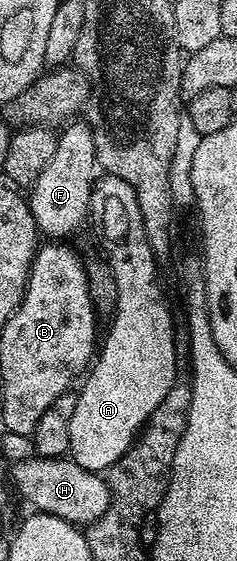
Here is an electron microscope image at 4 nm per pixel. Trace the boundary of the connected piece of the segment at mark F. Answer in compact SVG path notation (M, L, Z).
M78 121L69 122L59 132L54 157L45 165L42 173L38 173L27 196L28 208L32 211L37 232L41 236L48 235L44 237L51 237L56 241L63 240L68 237L64 235L79 229L84 214L87 211L89 214L94 184L98 179L98 174L96 175L98 164L91 126L84 121L74 122Z

